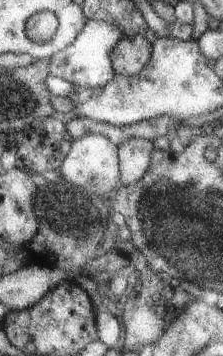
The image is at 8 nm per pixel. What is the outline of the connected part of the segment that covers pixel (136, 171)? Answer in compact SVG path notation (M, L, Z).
M128 138L123 141L119 145L121 185L129 186L140 181L148 173L156 150L150 140Z

